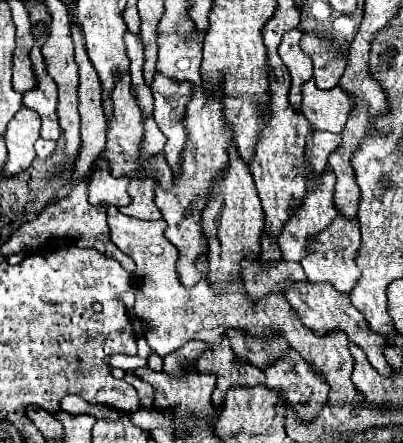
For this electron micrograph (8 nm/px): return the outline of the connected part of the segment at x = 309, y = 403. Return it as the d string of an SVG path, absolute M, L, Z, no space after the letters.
M291 347L288 355L279 360L279 369L277 362L265 371L265 376L267 387L277 389L281 393L281 399L285 399L288 404L293 404L294 407L297 407L297 413L299 413L301 421L313 421L315 413L317 413L317 403L325 403L327 401L329 387L327 387L327 381L323 379L323 375L319 375L315 369L311 369L311 363L307 363Z

